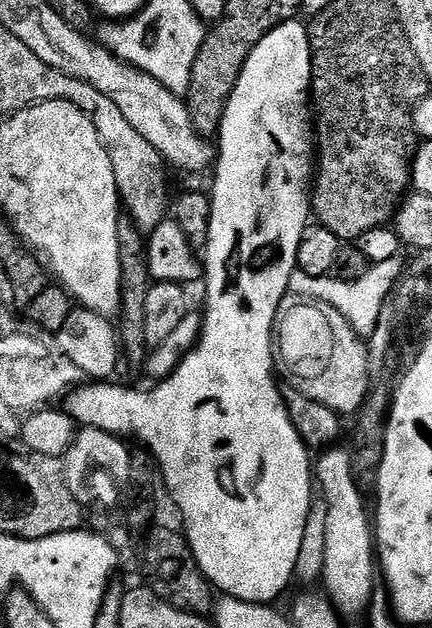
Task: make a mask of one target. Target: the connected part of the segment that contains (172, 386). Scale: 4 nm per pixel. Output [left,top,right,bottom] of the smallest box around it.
[63,18,315,605]

